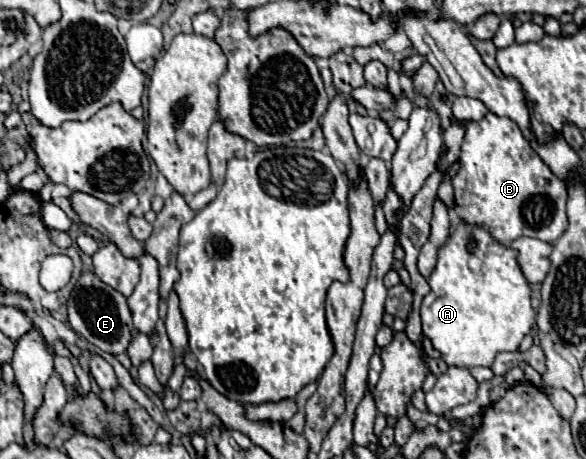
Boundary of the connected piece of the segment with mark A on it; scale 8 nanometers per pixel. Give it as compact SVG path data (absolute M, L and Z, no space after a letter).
M460 220L448 240L440 246L438 262L428 278L428 284L432 290L424 296L420 308L422 330L448 366L492 366L498 352L518 350L522 338L536 322L536 314L530 306L530 286L518 266L518 250L500 244L482 226Z

